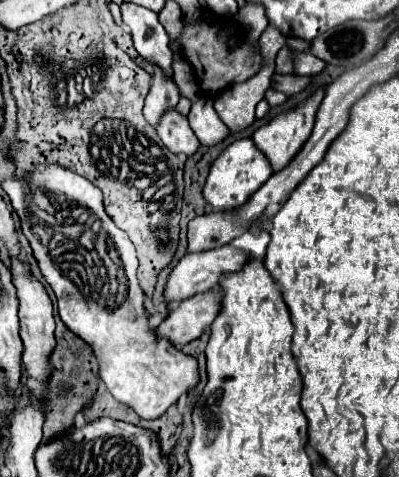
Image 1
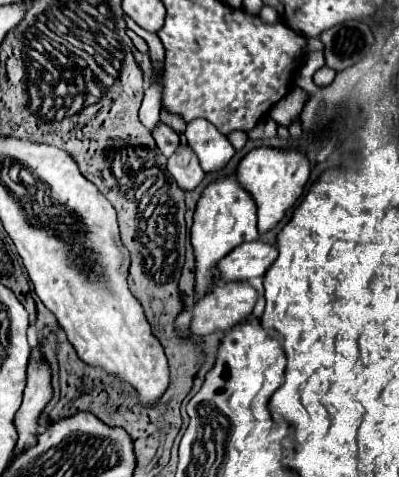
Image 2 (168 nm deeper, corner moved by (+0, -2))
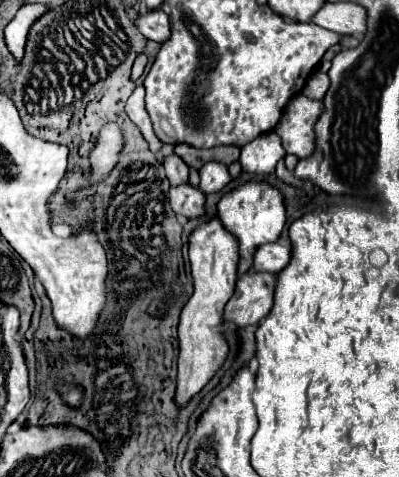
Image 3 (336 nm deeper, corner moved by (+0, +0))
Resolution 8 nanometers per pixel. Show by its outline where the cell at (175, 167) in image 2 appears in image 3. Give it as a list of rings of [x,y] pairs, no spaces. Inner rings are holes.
[[[189,183],[169,189],[169,205],[177,215],[197,219],[205,215],[205,195]]]

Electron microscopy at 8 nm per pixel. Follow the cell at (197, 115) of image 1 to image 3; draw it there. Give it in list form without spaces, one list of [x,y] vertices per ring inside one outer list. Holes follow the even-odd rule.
[[[215,161],[203,165],[199,175],[201,175],[201,191],[203,193],[217,193],[231,181],[227,167],[221,163],[215,163]]]

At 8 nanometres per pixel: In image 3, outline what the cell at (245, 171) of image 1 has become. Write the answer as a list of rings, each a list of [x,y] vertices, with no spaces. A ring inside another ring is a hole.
[[[219,217],[199,223],[197,231],[189,237],[189,259],[193,273],[195,293],[181,311],[179,321],[179,363],[177,363],[177,407],[183,409],[221,369],[229,345],[221,331],[223,307],[231,299],[237,283],[237,241],[225,231]]]

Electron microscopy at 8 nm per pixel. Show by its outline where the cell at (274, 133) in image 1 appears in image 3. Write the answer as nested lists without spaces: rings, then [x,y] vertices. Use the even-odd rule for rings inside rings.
[[[247,183],[237,187],[235,191],[223,195],[223,199],[217,205],[219,219],[223,227],[233,233],[233,237],[239,241],[239,265],[237,273],[243,275],[253,267],[253,253],[257,247],[265,243],[273,243],[279,239],[283,227],[285,227],[285,205],[279,189],[265,185],[265,183]]]

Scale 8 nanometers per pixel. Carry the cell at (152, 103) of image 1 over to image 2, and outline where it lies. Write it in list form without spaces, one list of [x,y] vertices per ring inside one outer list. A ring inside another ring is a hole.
[[[159,121],[157,127],[153,129],[153,137],[155,137],[155,143],[161,147],[161,151],[165,153],[165,157],[169,157],[179,147],[179,135],[175,133],[173,127],[169,127],[163,121]]]

